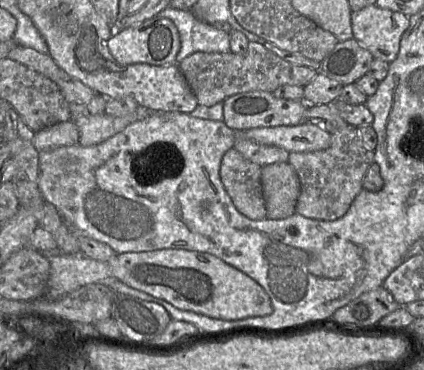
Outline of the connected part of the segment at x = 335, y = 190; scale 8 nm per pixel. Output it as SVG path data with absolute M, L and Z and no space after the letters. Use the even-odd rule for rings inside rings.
M352 125L331 134L330 146L313 152L291 152L288 163L296 171L300 181L300 195L296 212L307 218L333 221L343 217L354 199L363 189L363 179L375 162L374 152L365 148L359 131Z

